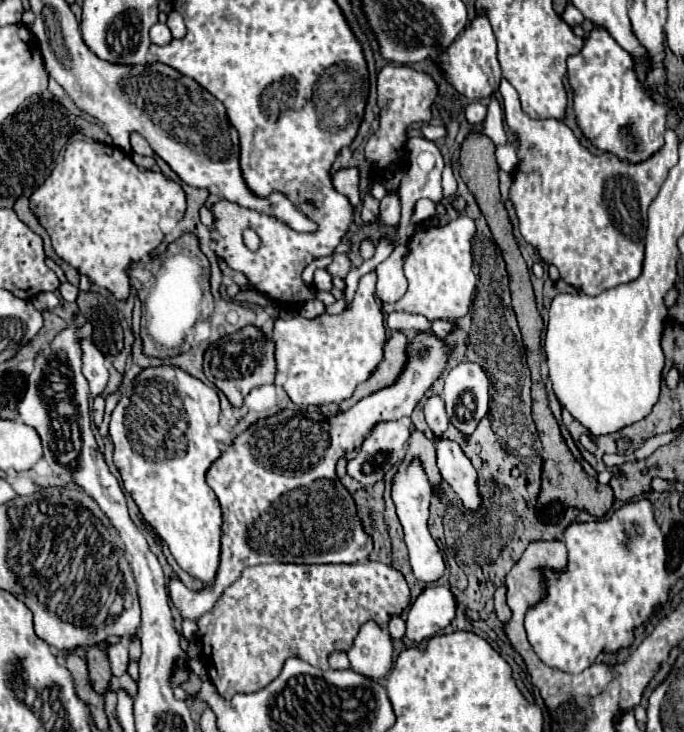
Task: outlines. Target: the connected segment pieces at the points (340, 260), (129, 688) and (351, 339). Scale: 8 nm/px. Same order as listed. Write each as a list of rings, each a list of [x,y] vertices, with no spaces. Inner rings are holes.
[[[332,254],[332,262],[326,266],[326,270],[332,276],[340,276],[346,278],[348,270],[350,270],[350,258],[346,254]]]
[[[124,674],[124,676],[112,676],[110,678],[110,686],[118,692],[118,690],[126,690],[128,694],[130,694],[130,698],[136,698],[136,684],[132,682],[132,678],[128,676],[128,674]]]
[[[376,274],[360,278],[358,290],[340,314],[324,314],[314,320],[302,316],[290,320],[276,320],[274,342],[278,356],[280,382],[298,406],[342,404],[360,382],[374,374],[378,362],[384,358],[386,326],[382,306],[374,298]]]

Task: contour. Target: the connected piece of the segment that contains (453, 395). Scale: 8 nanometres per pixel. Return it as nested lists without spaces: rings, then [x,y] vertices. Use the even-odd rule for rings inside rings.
[[[462,362],[456,368],[452,368],[450,374],[446,376],[444,394],[442,394],[444,404],[446,404],[446,414],[448,414],[450,424],[454,424],[454,428],[464,436],[464,440],[470,438],[470,434],[476,430],[478,422],[488,412],[488,404],[490,404],[488,388],[490,388],[490,382],[488,382],[486,372],[474,362]]]

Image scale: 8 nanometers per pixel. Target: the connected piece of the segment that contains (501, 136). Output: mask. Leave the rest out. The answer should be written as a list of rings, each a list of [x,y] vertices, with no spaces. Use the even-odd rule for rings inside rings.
[[[496,96],[490,98],[490,106],[488,106],[488,116],[484,122],[484,128],[480,130],[484,136],[488,136],[496,146],[498,144],[508,144],[508,136],[506,136],[506,128],[504,128],[504,118],[502,118],[502,110],[496,102]]]

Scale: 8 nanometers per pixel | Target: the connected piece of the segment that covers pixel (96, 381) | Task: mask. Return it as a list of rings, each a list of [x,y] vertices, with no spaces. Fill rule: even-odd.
[[[90,340],[82,342],[82,350],[84,350],[82,372],[86,380],[90,382],[90,394],[100,396],[108,384],[108,368],[106,368],[104,356]]]

